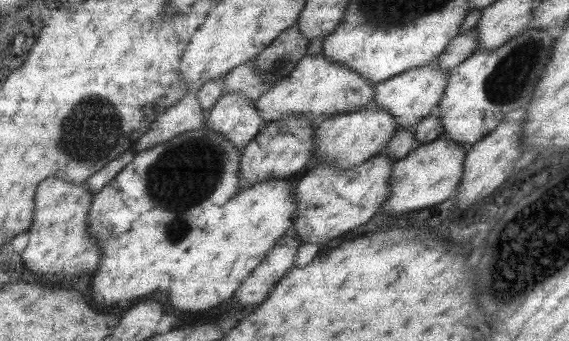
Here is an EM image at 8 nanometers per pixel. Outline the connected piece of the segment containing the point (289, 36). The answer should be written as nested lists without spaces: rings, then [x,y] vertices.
[[[297,23],[273,40],[255,59],[255,72],[261,76],[263,88],[269,90],[295,70],[307,52],[310,41],[301,34]]]

